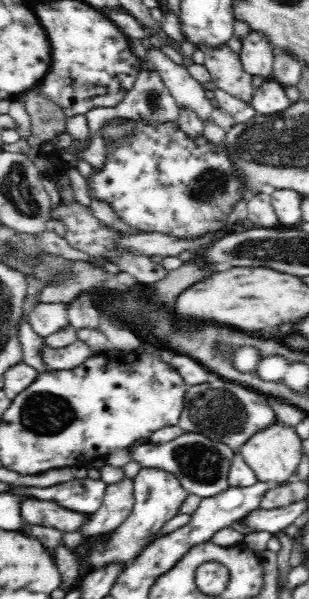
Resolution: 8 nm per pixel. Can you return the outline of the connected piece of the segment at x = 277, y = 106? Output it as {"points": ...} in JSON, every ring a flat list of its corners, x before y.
{"points":[[274,78,265,81,255,89,252,100,249,102,256,113,261,115,274,115,279,111,285,111,293,102,285,93,285,87]]}

